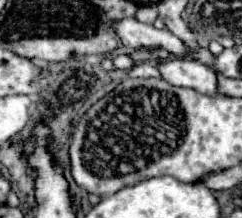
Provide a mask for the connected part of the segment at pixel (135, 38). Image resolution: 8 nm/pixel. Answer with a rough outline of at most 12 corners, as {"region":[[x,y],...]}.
{"region":[[136,18],[114,27],[126,48],[166,48],[174,56],[212,66],[210,50],[190,52],[170,30],[158,30]]}

